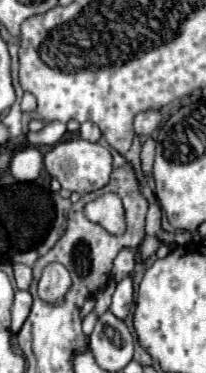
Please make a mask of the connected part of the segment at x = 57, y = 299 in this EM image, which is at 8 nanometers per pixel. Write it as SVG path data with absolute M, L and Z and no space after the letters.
M50 263L38 281L38 297L50 305L60 305L72 287L68 269L62 263Z

